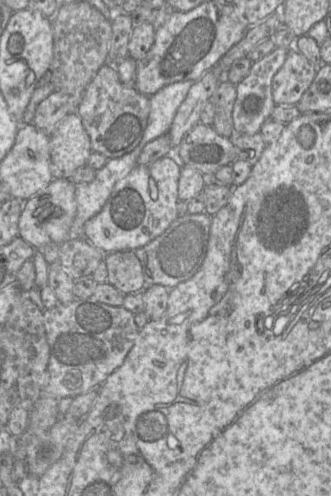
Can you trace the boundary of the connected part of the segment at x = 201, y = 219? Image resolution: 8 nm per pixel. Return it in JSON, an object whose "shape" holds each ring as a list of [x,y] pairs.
{"shape":[[[207,213],[177,217],[158,237],[136,248],[146,286],[159,284],[171,289],[189,280],[201,267],[206,255],[212,218]]]}

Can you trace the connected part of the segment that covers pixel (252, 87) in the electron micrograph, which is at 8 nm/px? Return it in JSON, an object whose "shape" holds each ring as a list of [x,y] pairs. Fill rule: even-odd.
{"shape":[[[276,48],[262,59],[254,62],[248,75],[236,85],[237,97],[233,108],[233,126],[235,134],[253,135],[270,120],[276,104],[272,96],[272,79],[283,66],[289,49]]]}

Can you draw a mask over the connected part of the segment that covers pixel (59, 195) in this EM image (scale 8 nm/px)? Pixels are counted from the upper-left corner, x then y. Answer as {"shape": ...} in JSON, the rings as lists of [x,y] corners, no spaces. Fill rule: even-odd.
{"shape":[[[57,178],[27,199],[19,218],[19,236],[36,249],[51,242],[61,244],[68,240],[69,231],[77,212],[75,188],[75,184],[69,179]]]}

